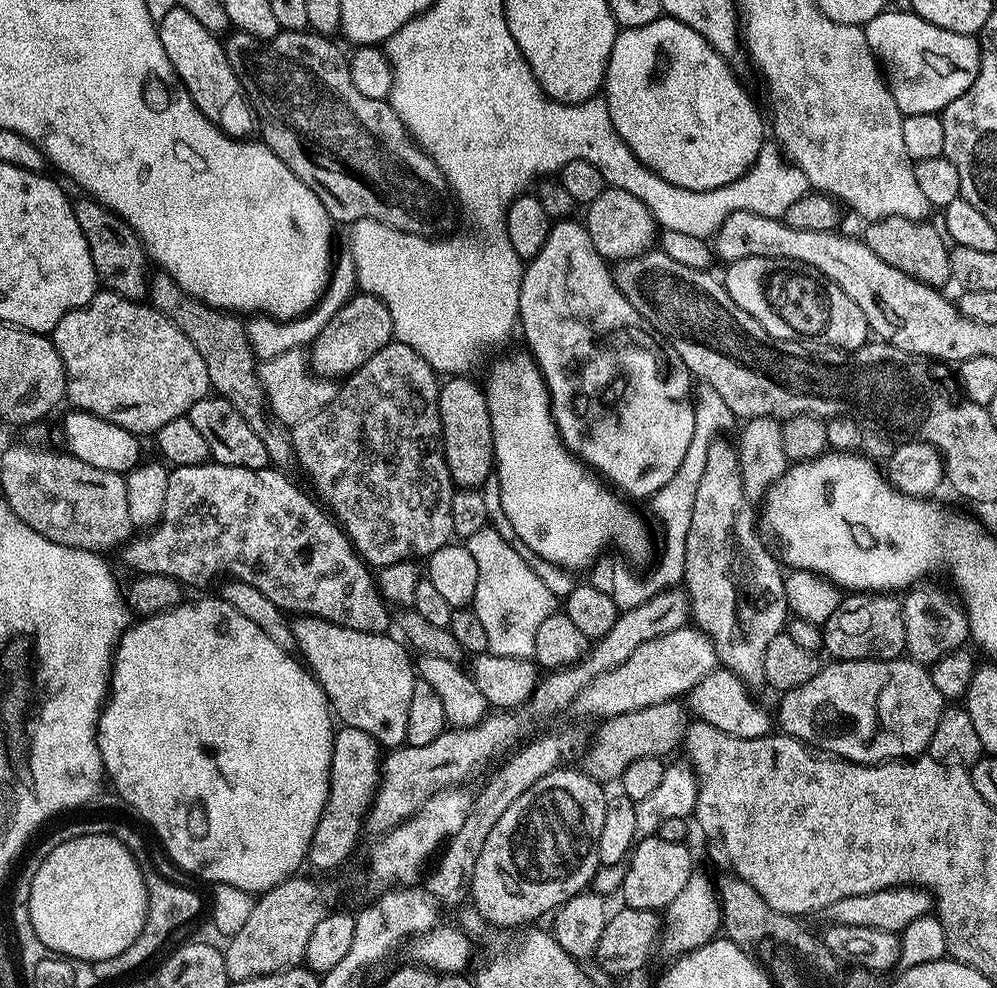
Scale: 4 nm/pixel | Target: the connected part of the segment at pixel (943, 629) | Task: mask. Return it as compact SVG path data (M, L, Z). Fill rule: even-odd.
M932 582L913 587L902 600L906 622L904 651L916 663L925 666L937 664L954 650L965 647L970 640L968 614L964 611L961 601L951 591L943 592L942 589L928 583Z

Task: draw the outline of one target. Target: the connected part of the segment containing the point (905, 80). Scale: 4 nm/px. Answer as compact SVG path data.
M886 10L863 25L866 42L877 58L901 114L939 114L954 98L970 90L980 69L979 39L942 30L911 10L892 11Z

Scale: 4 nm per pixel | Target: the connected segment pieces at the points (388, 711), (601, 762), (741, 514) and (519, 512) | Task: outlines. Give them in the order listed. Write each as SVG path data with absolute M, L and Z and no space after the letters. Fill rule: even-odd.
M297 615L290 625L296 639L295 651L304 655L303 663L328 697L335 719L343 727L370 734L370 738L374 738L381 749L401 747L406 741L406 718L410 712L411 691L418 678L409 649L395 635L392 637L392 634L382 632L350 630L317 616Z
M679 699L658 702L654 706L646 706L642 710L630 710L626 714L607 717L604 724L591 737L590 743L583 753L583 771L594 780L601 782L619 781L620 776L630 766L630 762L638 762L638 758L668 758L672 751L681 747L684 731L690 723L690 713Z
M714 446L710 450L702 482L698 482L698 494L694 496L694 514L690 514L690 534L686 534L686 570L682 587L688 593L691 623L711 638L717 661L723 668L735 674L747 688L759 690L765 687L766 646L770 646L770 642L774 642L774 638L785 631L790 619L784 589L785 573L780 561L773 556L758 531L758 512L754 501L746 498L736 448L720 447Z
M527 351L504 356L492 368L492 381L486 384L490 430L494 438L494 484L500 487L500 508L512 527L511 535L529 553L541 556L560 568L588 568L608 543L617 544L626 555L638 553L644 542L644 520L588 465L573 456L560 440L552 417L552 403L540 367Z

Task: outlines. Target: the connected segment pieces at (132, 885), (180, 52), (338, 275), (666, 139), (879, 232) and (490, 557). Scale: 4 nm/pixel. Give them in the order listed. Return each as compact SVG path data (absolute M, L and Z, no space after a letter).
M86 836L55 847L30 882L30 922L52 954L111 962L146 922L148 891L138 862L113 836Z
M177 6L158 21L158 31L162 50L166 50L166 58L170 58L194 106L198 106L209 122L216 124L227 136L251 137L257 127L256 113L226 58L221 37L206 30L191 14Z
M347 254L341 256L341 260L339 257L331 269L328 287L325 288L323 296L321 296L316 307L311 312L307 312L305 316L296 316L293 320L276 320L272 316L261 316L259 314L252 314L247 317L244 329L248 335L252 352L259 361L269 360L278 354L286 354L286 350L311 345L312 340L330 322L330 318L334 318L334 314L338 314L338 310L342 310L342 306L346 306L350 297L357 295L354 262L351 256Z
M661 15L659 20L650 22L646 26L617 31L616 41L610 50L608 68L604 71L602 95L610 110L610 122L614 122L614 130L618 130L622 142L626 142L626 146L630 146L632 153L651 172L658 174L658 178L666 178L666 182L670 182L674 186L682 186L682 190L705 192L706 190L718 190L730 182L742 178L752 169L752 164L758 158L762 146L766 143L766 120L765 117L764 120L760 117L760 108L752 101L751 94L740 85L739 78L728 68L731 68L729 61L719 56L709 44L705 44L702 34L690 30L690 26L678 22L672 16Z
M891 216L881 220L867 221L863 227L864 244L870 246L871 252L878 254L878 258L882 258L886 266L894 266L894 270L902 270L902 274L937 290L943 289L945 287L943 284L952 280L950 258L948 257L949 245L941 229L937 225L936 229L932 222Z
M489 526L478 530L478 534L470 534L466 542L478 566L478 590L474 592L470 607L478 614L478 619L482 621L482 627L486 630L489 653L526 660L534 657L534 637L538 635L542 622L550 618L550 614L557 607L558 600L552 597L551 586L524 561L525 553L507 535L505 536L495 526Z

